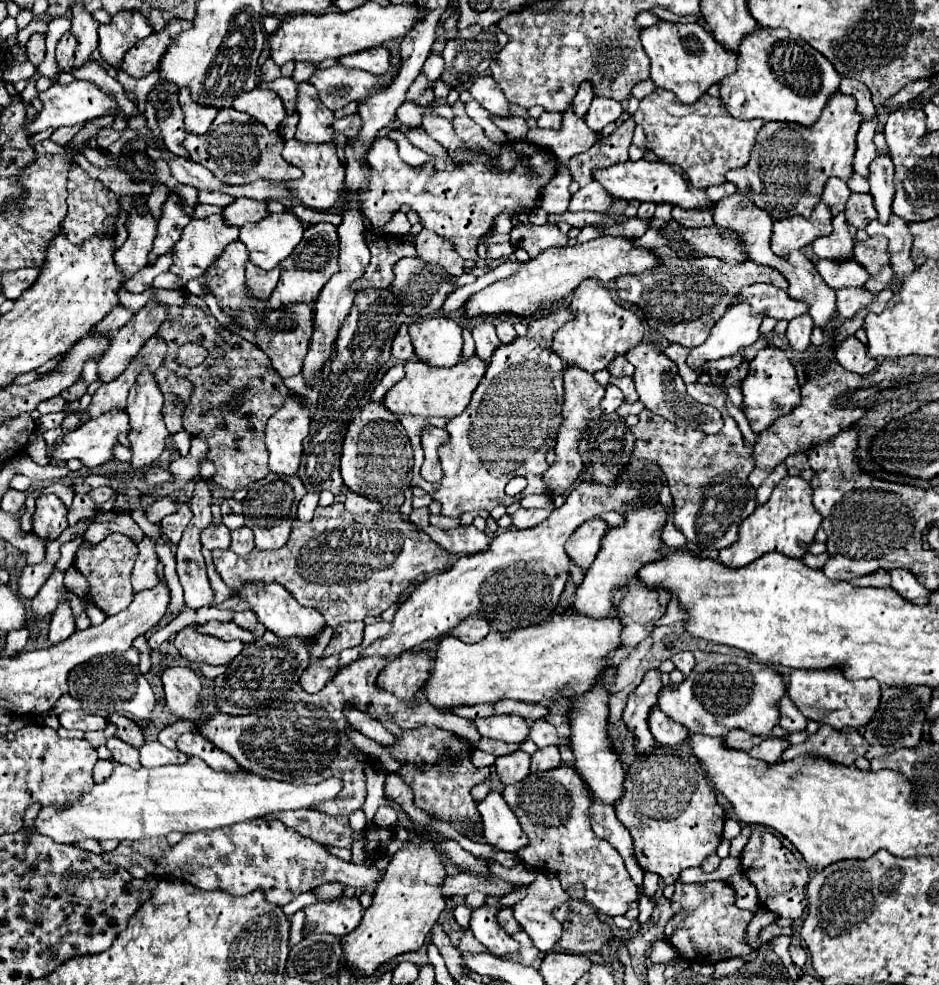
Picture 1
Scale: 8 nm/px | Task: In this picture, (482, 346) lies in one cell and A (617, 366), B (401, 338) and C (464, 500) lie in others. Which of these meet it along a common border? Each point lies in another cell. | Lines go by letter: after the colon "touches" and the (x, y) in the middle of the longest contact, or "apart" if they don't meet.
A: apart
B: apart
C: touches (492, 354)

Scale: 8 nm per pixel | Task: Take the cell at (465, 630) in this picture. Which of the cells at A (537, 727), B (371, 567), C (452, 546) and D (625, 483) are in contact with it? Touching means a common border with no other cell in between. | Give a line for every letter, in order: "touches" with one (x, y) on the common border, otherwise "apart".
A: apart
B: apart
C: apart
D: touches (472, 615)

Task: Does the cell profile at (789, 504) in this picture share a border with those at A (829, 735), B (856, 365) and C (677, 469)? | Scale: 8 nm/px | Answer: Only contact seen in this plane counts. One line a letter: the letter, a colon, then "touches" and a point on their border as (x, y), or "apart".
A: apart
B: apart
C: touches (738, 530)

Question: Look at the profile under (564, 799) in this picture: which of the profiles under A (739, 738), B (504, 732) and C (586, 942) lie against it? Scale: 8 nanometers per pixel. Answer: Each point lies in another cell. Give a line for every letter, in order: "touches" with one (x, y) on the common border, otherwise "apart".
A: apart
B: apart
C: touches (593, 907)

